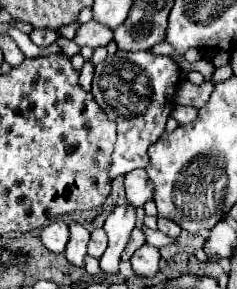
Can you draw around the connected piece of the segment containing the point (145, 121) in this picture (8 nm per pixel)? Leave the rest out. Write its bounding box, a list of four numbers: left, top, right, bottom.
[92,51,180,179]

